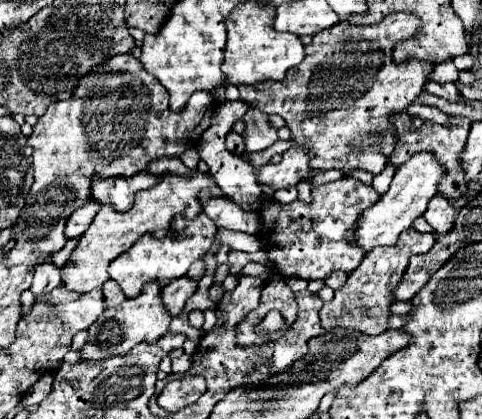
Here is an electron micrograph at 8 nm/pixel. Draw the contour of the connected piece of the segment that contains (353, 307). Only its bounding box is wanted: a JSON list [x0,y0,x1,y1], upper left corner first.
[319,228,435,336]

